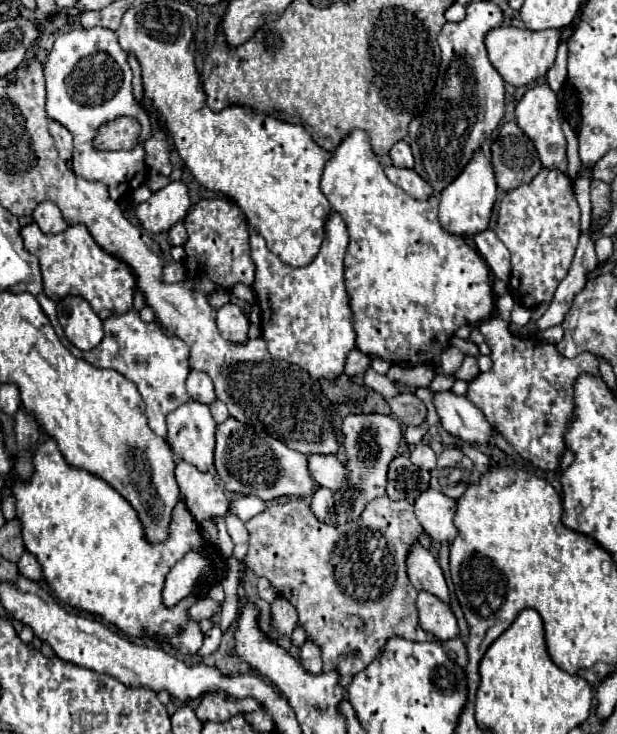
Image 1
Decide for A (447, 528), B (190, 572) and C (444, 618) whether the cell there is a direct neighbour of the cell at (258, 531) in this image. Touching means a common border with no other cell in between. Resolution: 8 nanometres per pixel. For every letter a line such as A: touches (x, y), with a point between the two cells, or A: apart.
A: touches (416, 518)
B: apart
C: touches (418, 620)

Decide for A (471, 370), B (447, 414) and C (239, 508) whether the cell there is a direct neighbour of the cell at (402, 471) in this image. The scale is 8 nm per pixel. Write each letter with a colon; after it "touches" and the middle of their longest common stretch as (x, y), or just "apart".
A: apart
B: apart
C: apart

